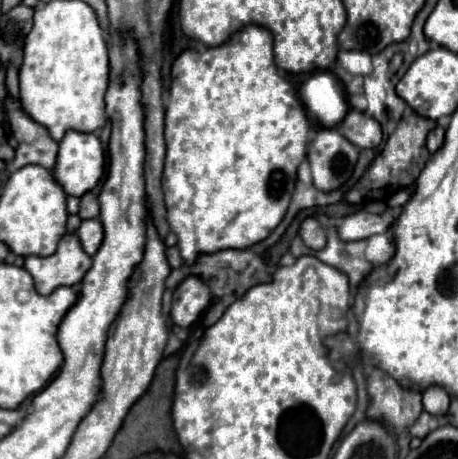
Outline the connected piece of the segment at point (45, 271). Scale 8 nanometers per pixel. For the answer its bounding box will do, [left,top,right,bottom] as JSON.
[24,234,92,294]

